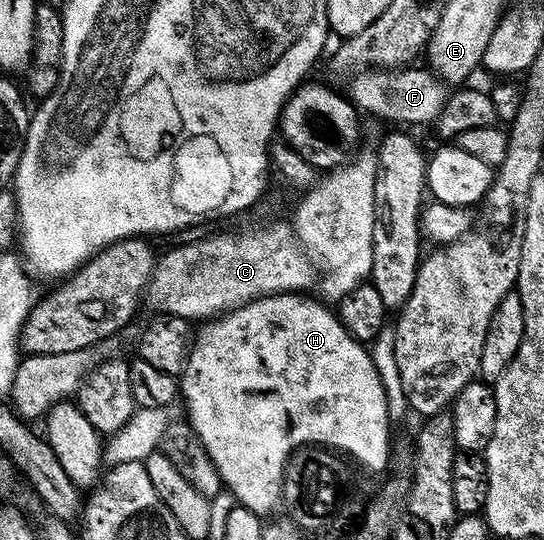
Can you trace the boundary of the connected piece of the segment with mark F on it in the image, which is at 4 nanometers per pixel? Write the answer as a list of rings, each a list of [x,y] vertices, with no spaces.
[[[372,69],[356,76],[355,83],[349,90],[349,98],[360,112],[368,111],[371,115],[380,115],[391,123],[408,123],[411,127],[423,127],[426,123],[434,124],[447,110],[449,87],[438,75],[430,70],[415,71],[403,69],[398,73],[380,73]]]

